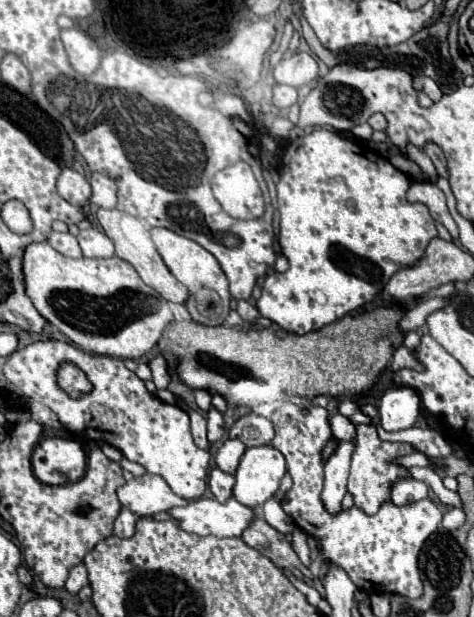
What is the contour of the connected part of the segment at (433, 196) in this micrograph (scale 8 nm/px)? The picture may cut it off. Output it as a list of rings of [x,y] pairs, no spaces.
[[[410,182],[410,190],[408,190],[406,198],[412,204],[424,204],[428,208],[430,216],[436,222],[440,222],[452,234],[454,240],[458,238],[458,226],[452,220],[448,206],[446,206],[444,192],[438,186],[434,186],[432,182]]]

